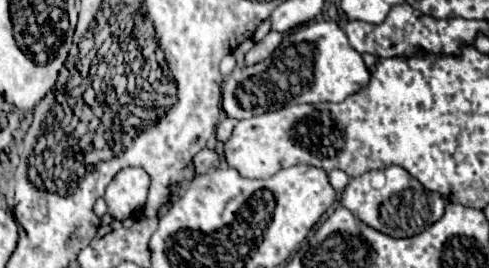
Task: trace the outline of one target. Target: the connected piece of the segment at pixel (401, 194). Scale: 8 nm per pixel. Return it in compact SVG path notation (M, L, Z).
M389 166L383 172L373 170L359 178L353 178L345 192L341 194L341 204L367 226L391 236L391 238L407 238L417 236L431 224L435 224L445 210L447 200L437 194L425 190L415 178L409 176L401 166Z

